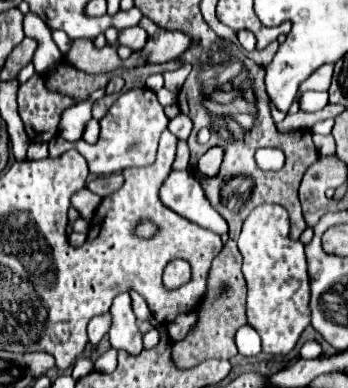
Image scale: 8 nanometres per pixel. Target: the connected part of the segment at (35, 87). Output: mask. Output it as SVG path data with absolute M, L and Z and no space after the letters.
M34 74L20 86L18 112L30 142L50 142L58 132L60 112L74 106L76 100L46 86L44 74Z

